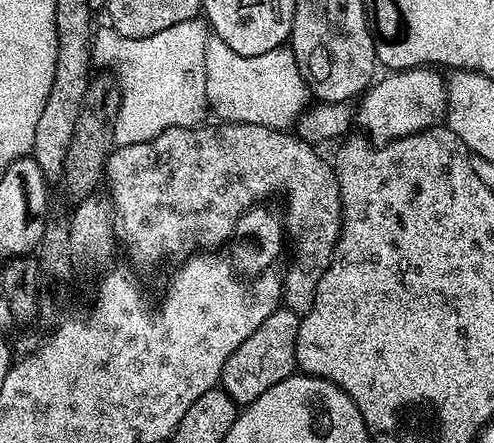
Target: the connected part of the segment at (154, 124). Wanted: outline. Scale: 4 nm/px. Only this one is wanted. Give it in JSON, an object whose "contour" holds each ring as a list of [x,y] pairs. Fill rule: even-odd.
{"contour":[[[200,16],[182,20],[182,24],[162,28],[162,32],[145,38],[123,38],[108,24],[93,33],[93,63],[111,71],[120,85],[120,111],[114,120],[116,146],[149,142],[168,128],[199,126],[207,119],[204,117],[209,117],[206,96],[209,37],[210,27]]]}

